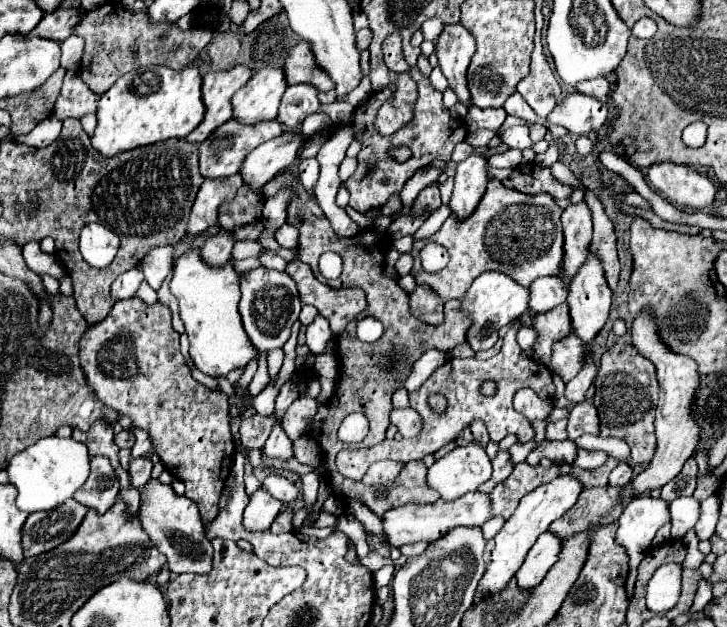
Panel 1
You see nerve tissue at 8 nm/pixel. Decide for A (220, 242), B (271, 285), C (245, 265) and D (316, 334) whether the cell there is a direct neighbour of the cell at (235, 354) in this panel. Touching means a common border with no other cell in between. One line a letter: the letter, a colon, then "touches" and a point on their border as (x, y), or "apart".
A: touches (210, 262)
B: touches (241, 316)
C: touches (235, 269)
D: apart

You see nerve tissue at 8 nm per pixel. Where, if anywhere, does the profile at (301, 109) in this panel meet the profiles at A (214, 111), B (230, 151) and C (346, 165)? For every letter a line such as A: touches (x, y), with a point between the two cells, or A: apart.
A: apart
B: touches (281, 123)
C: apart

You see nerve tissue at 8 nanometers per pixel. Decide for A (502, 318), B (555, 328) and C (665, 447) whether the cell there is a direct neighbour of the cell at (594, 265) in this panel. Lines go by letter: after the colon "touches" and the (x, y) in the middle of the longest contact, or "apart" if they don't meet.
A: apart
B: touches (569, 317)
C: apart

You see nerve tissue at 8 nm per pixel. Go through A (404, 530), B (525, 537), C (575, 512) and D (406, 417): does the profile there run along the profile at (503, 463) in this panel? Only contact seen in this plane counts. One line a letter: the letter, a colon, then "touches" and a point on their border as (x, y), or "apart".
A: touches (483, 492)
B: apart
C: apart
D: apart

